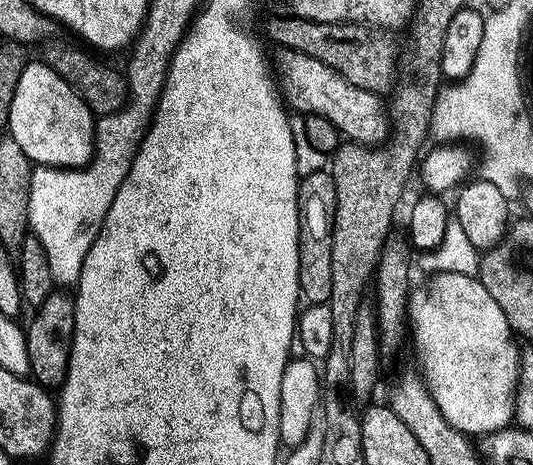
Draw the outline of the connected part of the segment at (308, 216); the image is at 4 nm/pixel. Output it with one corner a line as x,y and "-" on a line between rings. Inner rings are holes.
327,168
316,169
299,178
296,194
300,212
300,246
298,247
298,283
301,298
308,305
327,305
334,287
334,274
330,272
332,250
332,216
336,213
334,179

